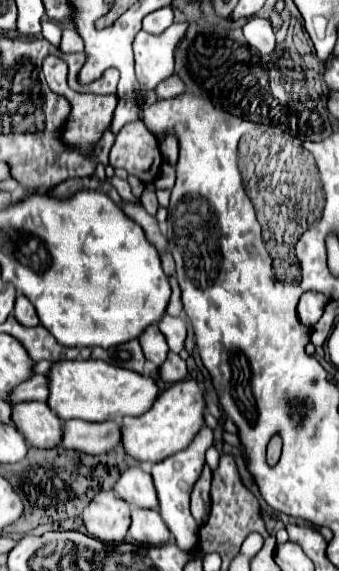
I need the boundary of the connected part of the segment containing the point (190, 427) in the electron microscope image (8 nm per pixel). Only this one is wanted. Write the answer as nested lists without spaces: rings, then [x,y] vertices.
[[[181,380],[163,390],[149,412],[137,418],[123,418],[123,446],[129,456],[139,462],[161,462],[193,442],[205,426],[205,392],[197,380]]]

